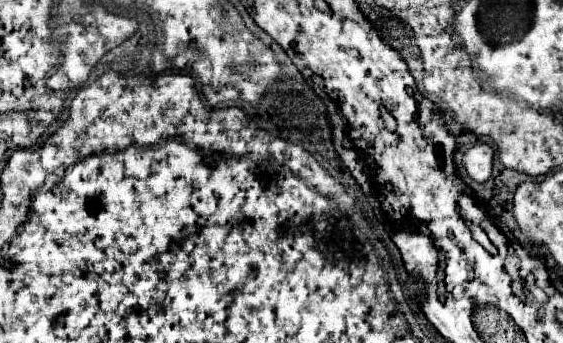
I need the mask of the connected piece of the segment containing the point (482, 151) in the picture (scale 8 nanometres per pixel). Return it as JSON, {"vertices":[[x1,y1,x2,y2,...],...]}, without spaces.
{"vertices":[[477,144,469,148,463,156,463,164,475,182,485,182,493,170,493,148,489,144]]}

